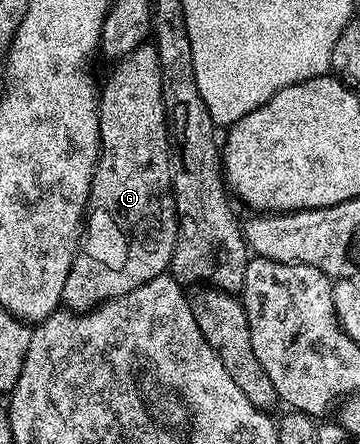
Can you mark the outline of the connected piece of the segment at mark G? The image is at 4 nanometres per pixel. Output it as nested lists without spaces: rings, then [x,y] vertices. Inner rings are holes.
[[[147,42],[141,44],[136,50],[132,50],[127,56],[122,57],[113,65],[114,68],[110,72],[110,77],[107,78],[106,84],[104,80],[104,87],[100,92],[100,99],[98,101],[98,117],[100,118],[100,134],[102,135],[102,149],[98,155],[98,165],[94,171],[94,176],[90,179],[90,203],[84,217],[84,227],[82,230],[82,238],[78,242],[78,248],[74,251],[74,261],[72,262],[72,270],[68,270],[68,282],[64,282],[64,294],[62,295],[62,304],[71,312],[88,312],[92,308],[98,307],[105,300],[111,300],[113,296],[123,296],[132,290],[136,290],[136,286],[140,286],[144,282],[148,282],[152,278],[163,275],[169,269],[170,259],[172,258],[172,250],[176,246],[176,234],[178,233],[178,215],[176,214],[176,206],[174,205],[174,181],[172,179],[172,149],[170,146],[170,137],[166,131],[166,111],[164,110],[164,98],[162,97],[162,87],[160,86],[160,62],[158,61],[158,49],[154,47],[153,43]]]

